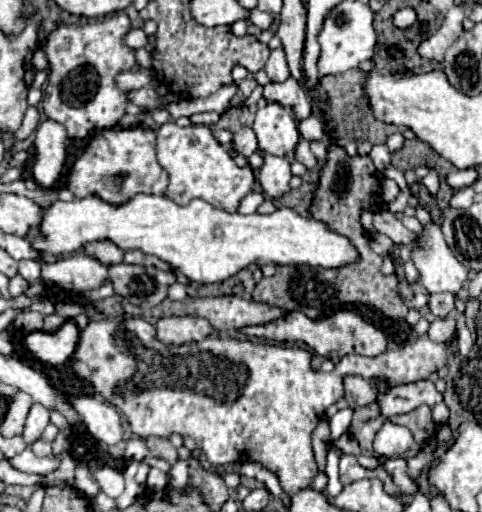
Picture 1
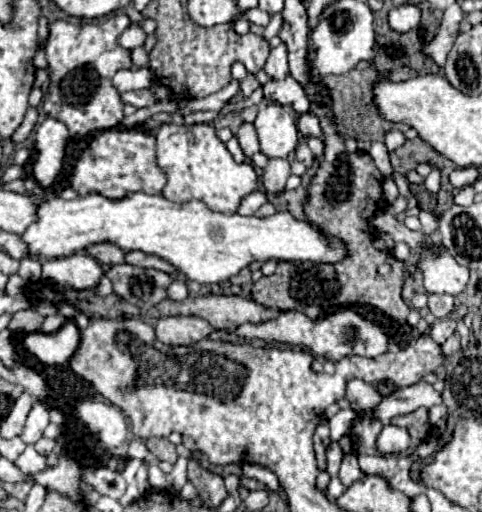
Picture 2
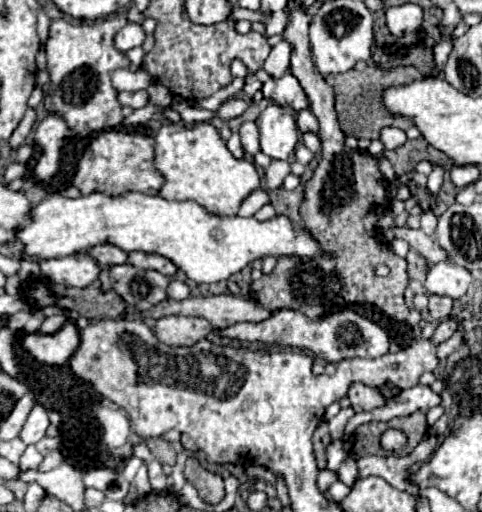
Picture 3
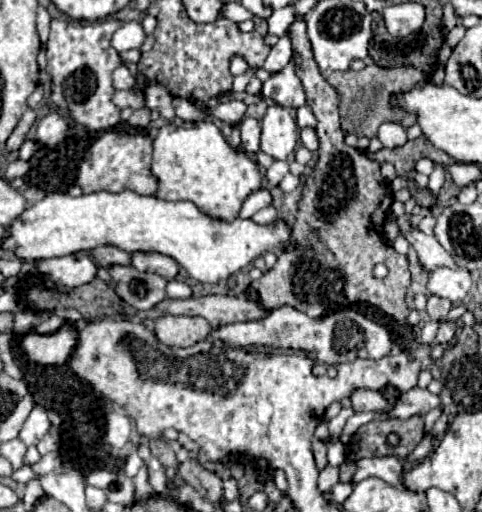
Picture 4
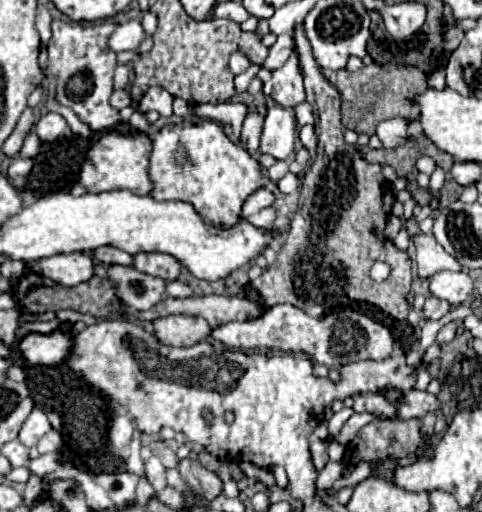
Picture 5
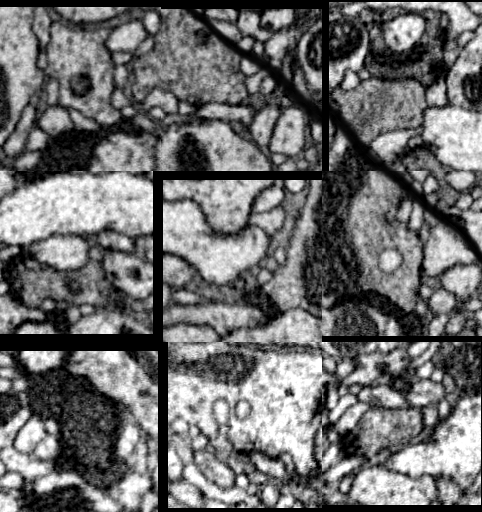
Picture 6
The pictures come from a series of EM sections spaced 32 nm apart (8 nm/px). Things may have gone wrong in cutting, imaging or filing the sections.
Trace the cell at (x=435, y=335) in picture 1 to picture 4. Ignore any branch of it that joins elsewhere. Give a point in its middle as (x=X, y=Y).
(x=447, y=332)

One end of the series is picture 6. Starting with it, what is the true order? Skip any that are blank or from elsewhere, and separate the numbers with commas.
6, 5, 4, 3, 2, 1

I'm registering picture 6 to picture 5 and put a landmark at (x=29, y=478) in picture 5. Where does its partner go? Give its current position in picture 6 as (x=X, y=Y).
(x=25, y=484)

